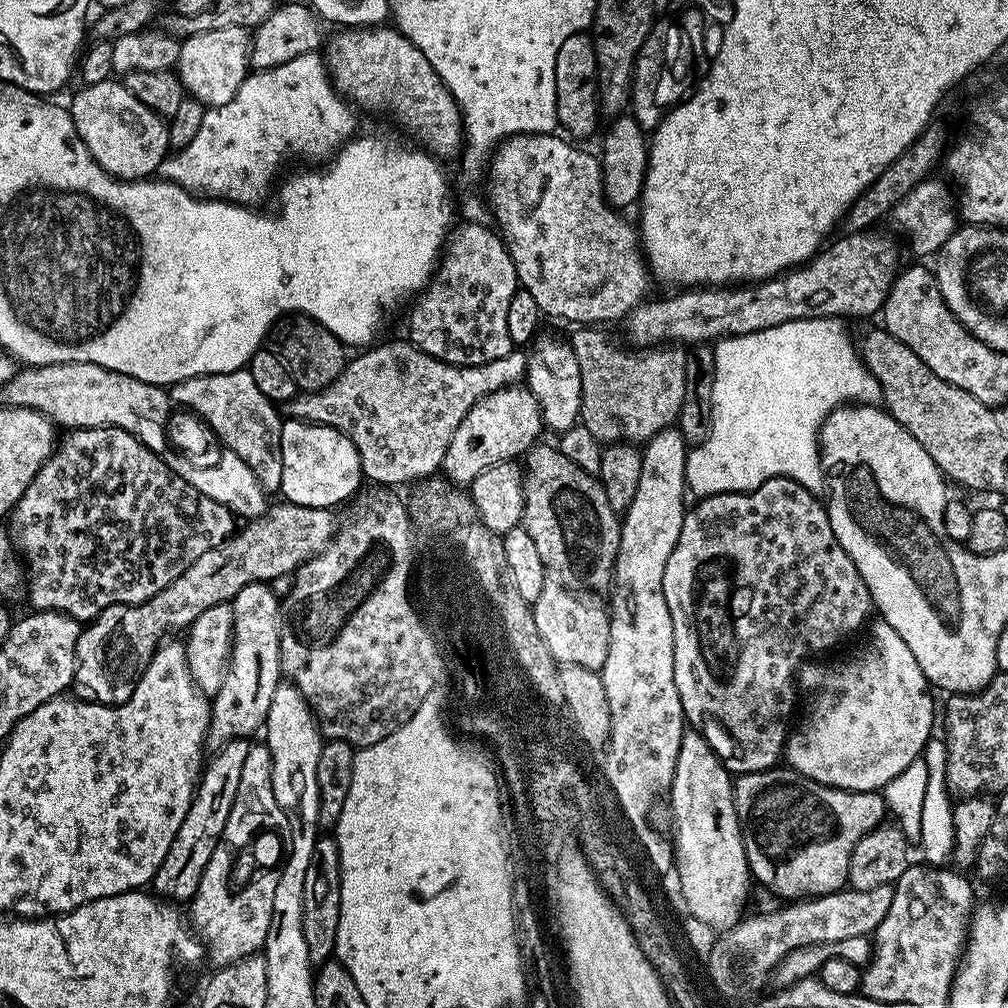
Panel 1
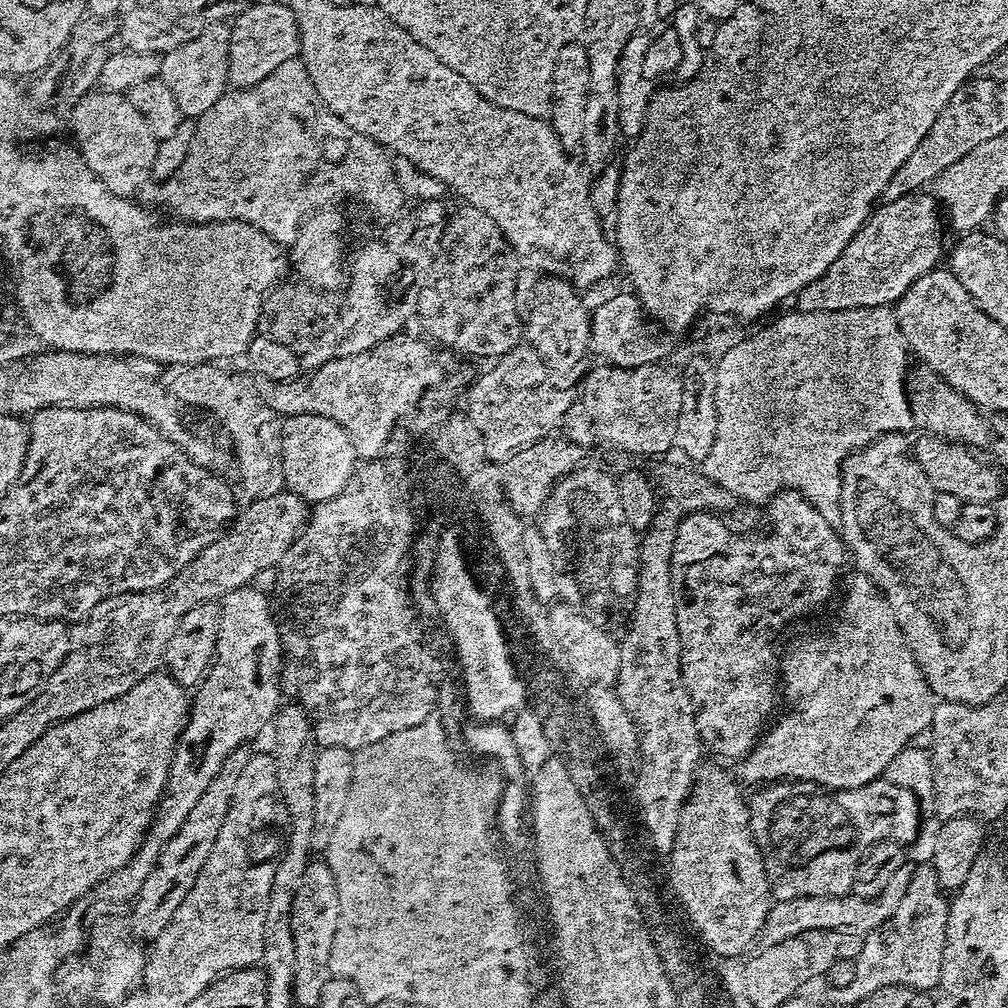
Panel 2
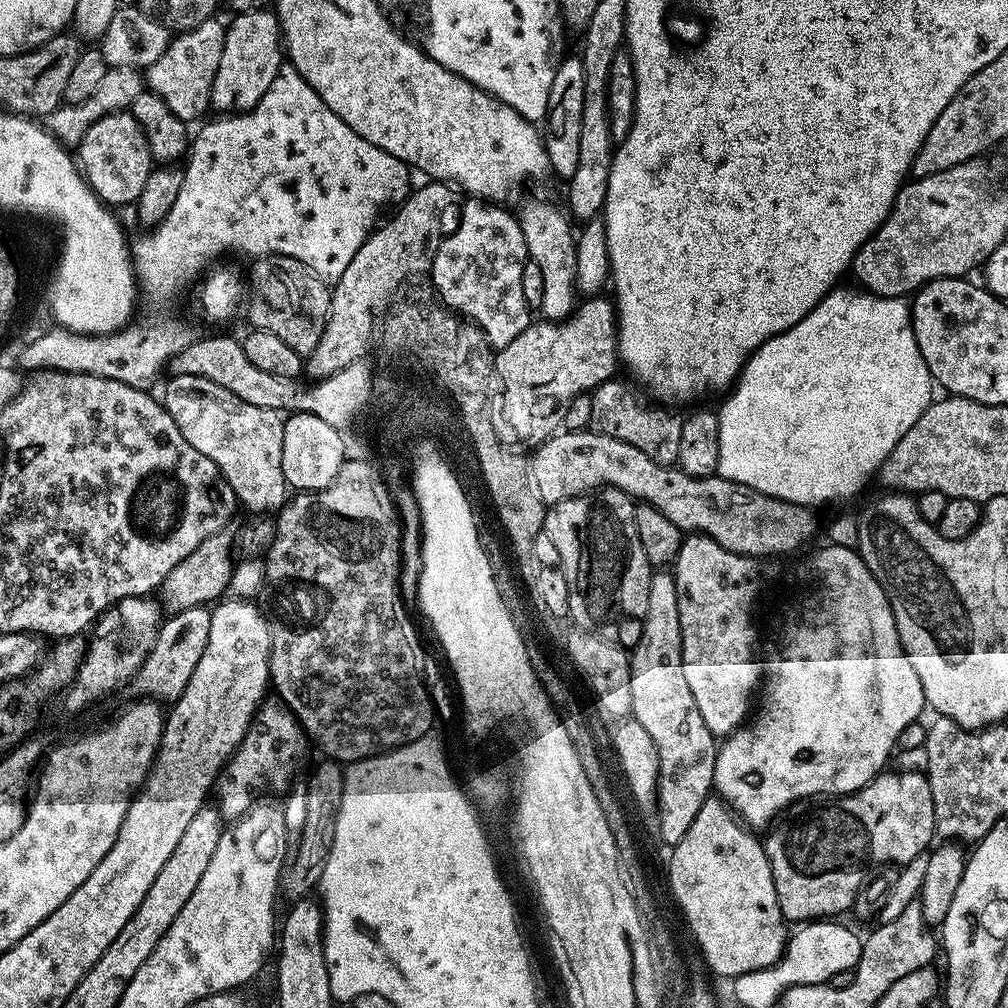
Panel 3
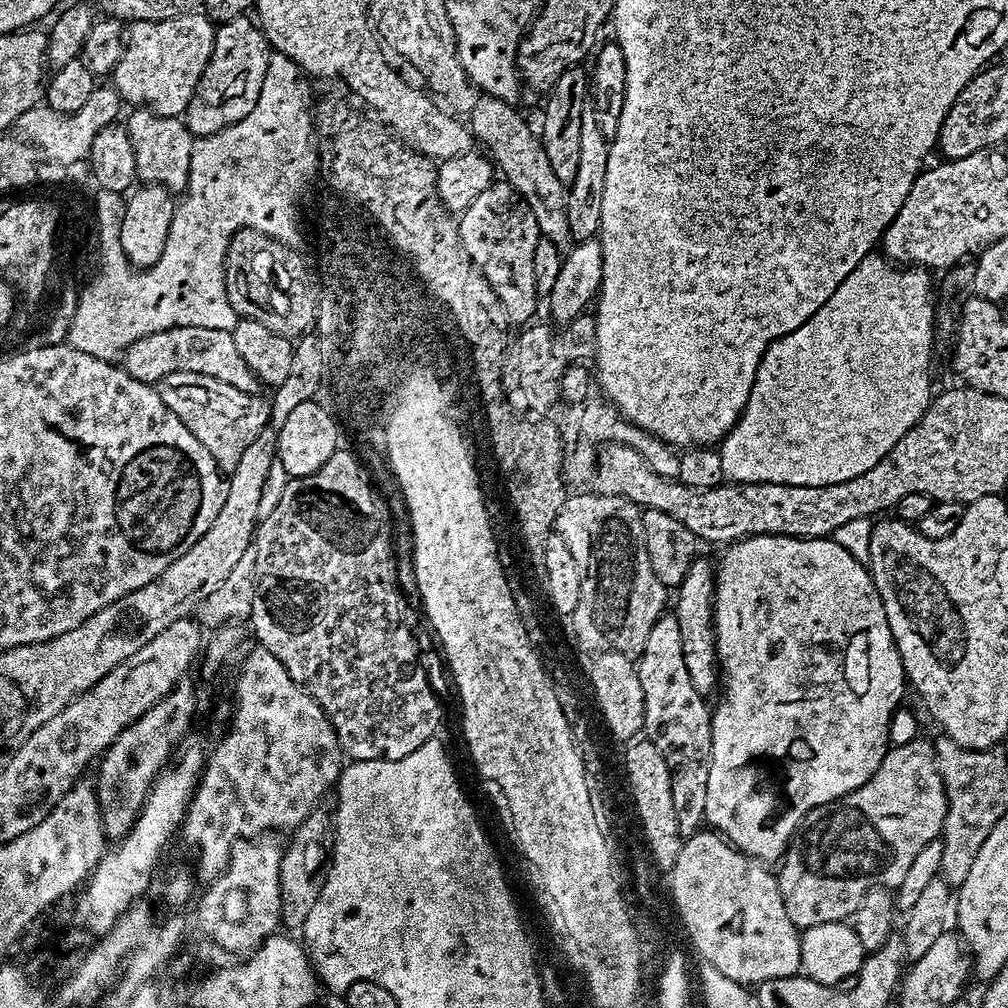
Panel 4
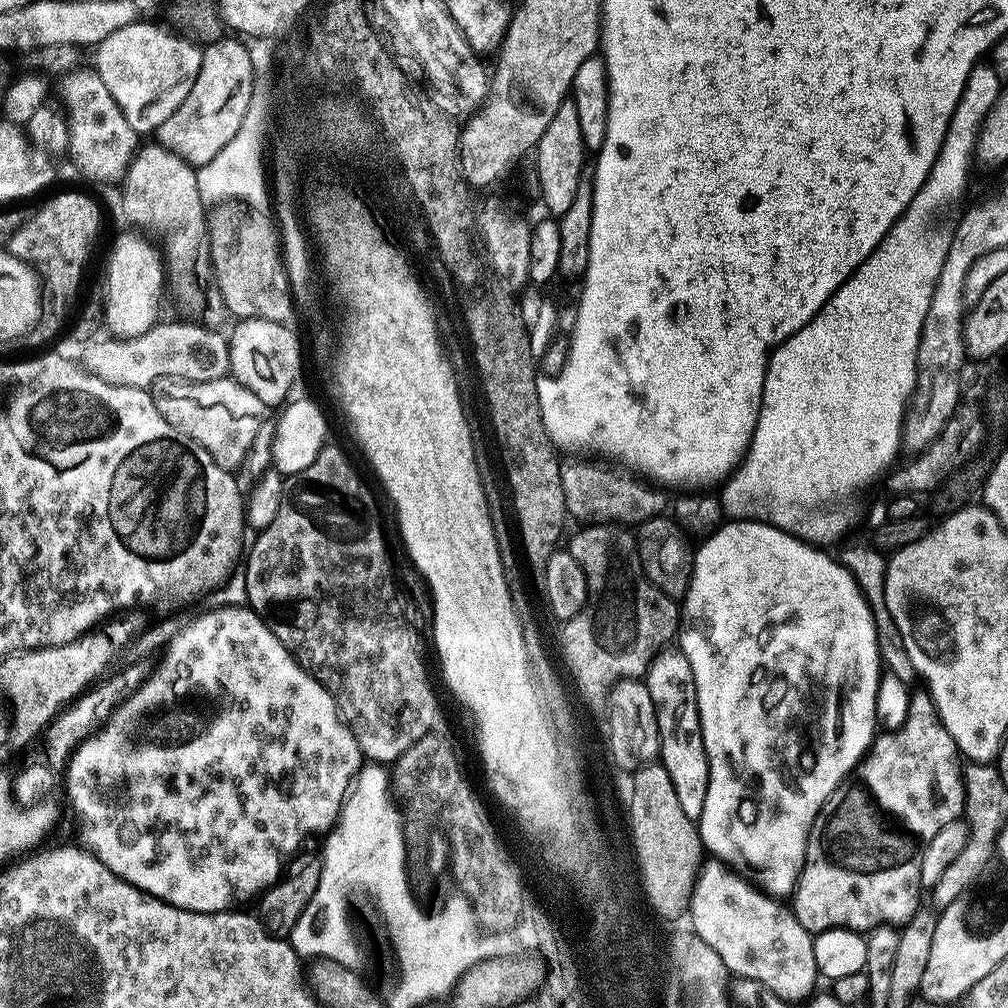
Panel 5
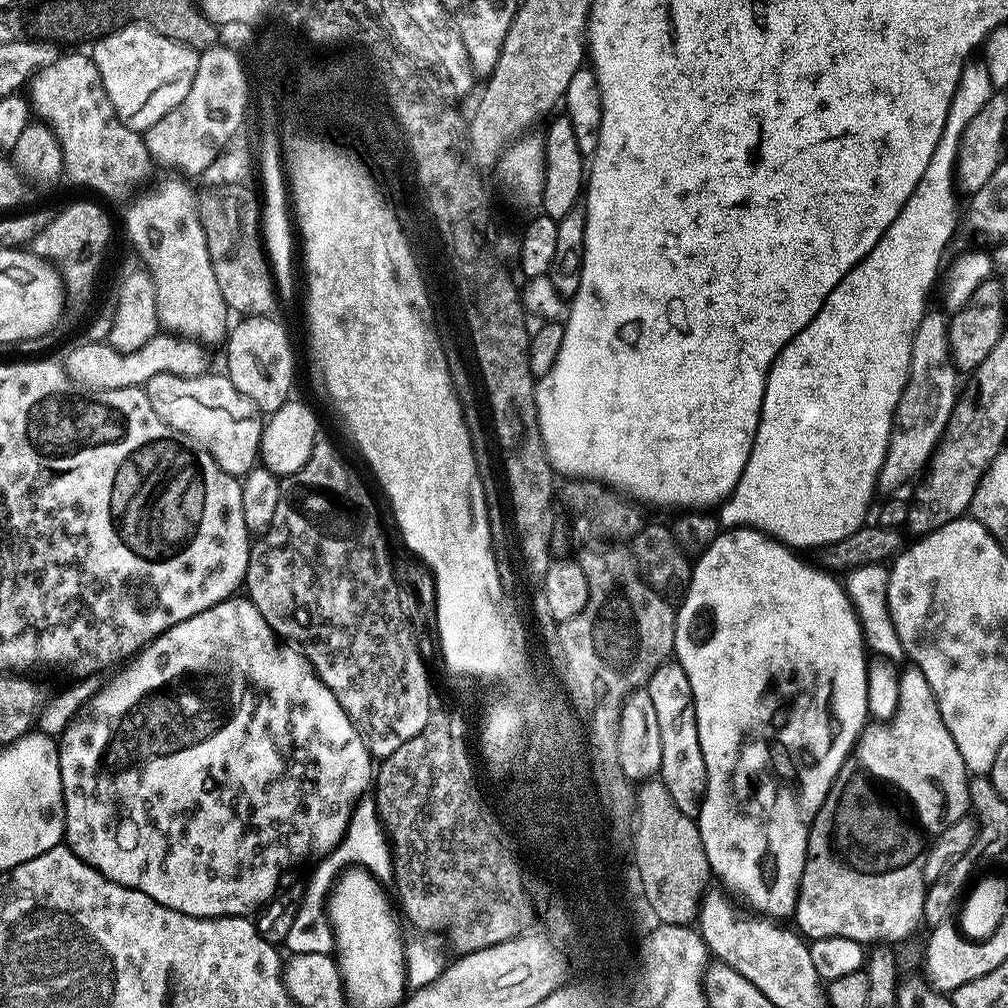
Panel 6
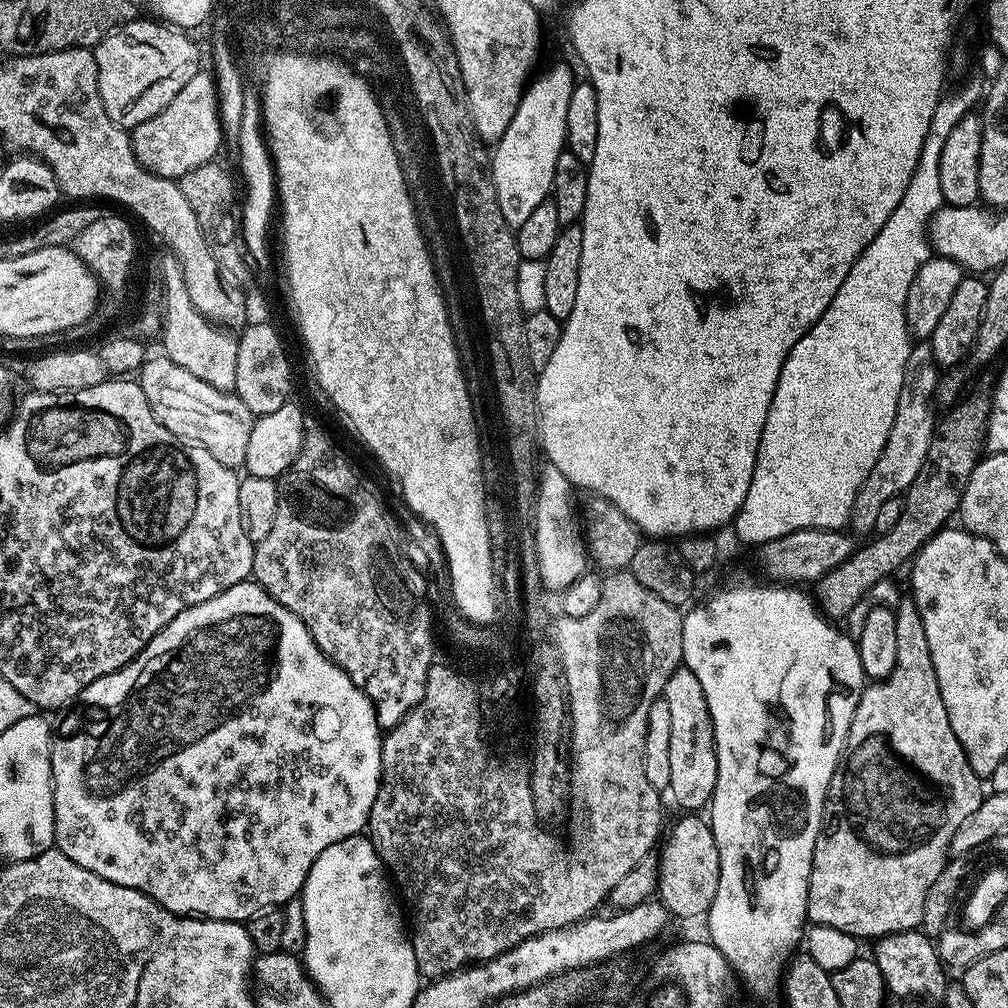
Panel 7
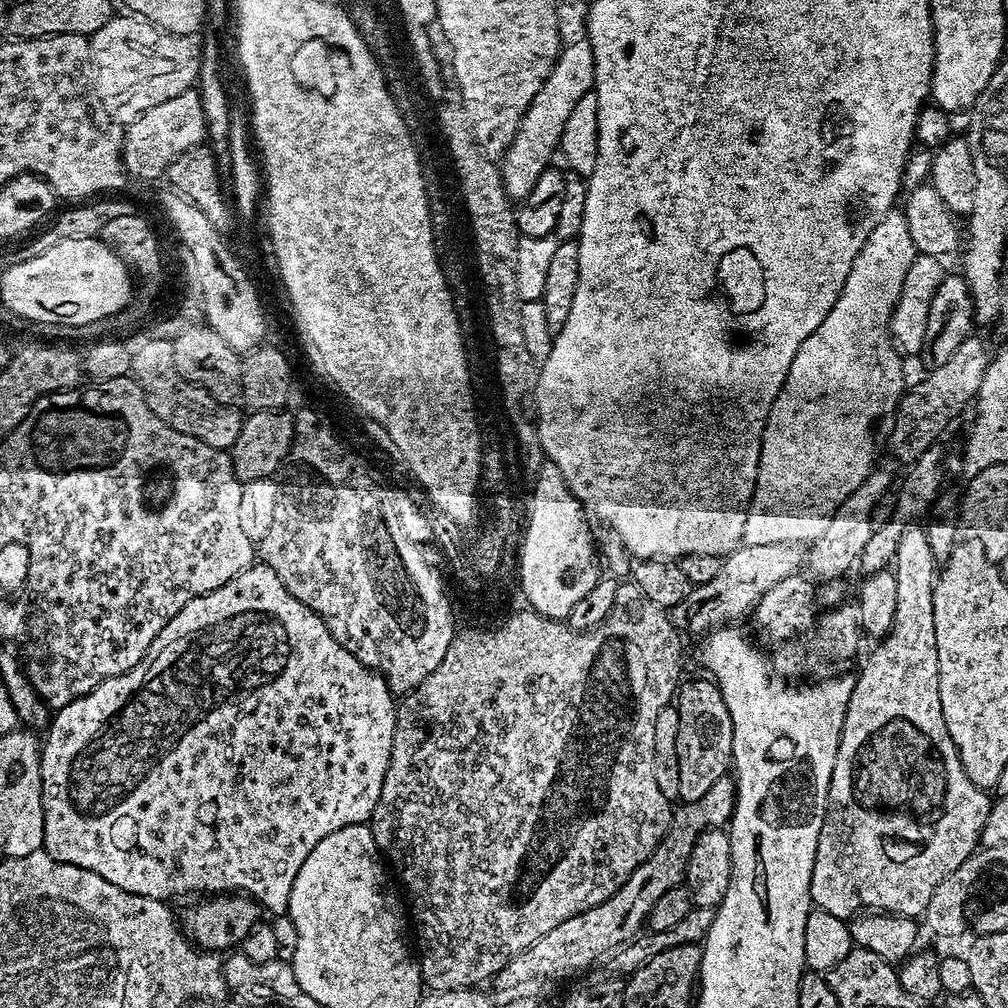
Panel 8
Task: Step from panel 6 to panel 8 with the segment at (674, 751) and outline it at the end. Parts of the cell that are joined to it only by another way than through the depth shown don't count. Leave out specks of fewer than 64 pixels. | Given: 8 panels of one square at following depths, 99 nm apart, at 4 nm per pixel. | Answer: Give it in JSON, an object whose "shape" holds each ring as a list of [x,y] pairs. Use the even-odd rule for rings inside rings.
{"shape":[[[685,679],[674,697],[674,707],[678,710],[678,797],[683,802],[698,802],[733,767],[730,712],[726,710],[720,687],[711,679],[703,679]]]}

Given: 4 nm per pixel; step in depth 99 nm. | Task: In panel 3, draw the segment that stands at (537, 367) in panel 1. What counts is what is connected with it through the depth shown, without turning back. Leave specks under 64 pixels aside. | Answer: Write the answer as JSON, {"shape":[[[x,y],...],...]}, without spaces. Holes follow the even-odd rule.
{"shape":[[[528,200],[518,211],[522,238],[526,238],[528,247],[528,258],[536,263],[538,270],[542,270],[542,306],[539,311],[548,315],[545,317],[552,322],[572,315],[578,303],[575,272],[577,237],[568,225],[569,217],[561,212],[544,200]]]}

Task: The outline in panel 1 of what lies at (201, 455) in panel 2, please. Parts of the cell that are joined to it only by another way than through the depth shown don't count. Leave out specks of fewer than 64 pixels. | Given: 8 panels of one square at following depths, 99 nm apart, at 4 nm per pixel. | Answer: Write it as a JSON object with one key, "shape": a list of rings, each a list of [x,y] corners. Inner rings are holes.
{"shape":[[[93,363],[44,364],[46,382],[44,392],[44,415],[51,416],[53,423],[65,429],[73,428],[118,428],[134,434],[152,452],[163,454],[170,447],[166,423],[172,413],[171,395],[159,384],[141,382],[129,375],[94,366]]]}

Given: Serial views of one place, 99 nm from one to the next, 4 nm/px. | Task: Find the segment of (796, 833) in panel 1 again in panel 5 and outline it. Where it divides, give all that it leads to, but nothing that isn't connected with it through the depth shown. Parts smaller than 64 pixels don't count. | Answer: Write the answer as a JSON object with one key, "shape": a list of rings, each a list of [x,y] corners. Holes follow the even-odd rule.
{"shape":[[[919,690],[920,692],[913,691],[911,693],[911,700],[909,702],[909,712],[904,724],[896,731],[885,731],[883,734],[877,735],[873,739],[872,747],[868,749],[863,760],[856,765],[854,769],[855,779],[860,779],[860,784],[852,784],[853,782],[845,782],[840,785],[839,788],[834,790],[834,794],[830,794],[830,798],[825,804],[818,810],[818,814],[814,818],[814,822],[810,826],[808,831],[808,837],[806,838],[806,850],[804,851],[804,865],[800,868],[800,876],[796,879],[796,886],[790,893],[790,907],[793,914],[798,918],[798,922],[802,922],[802,926],[810,933],[825,932],[831,928],[851,928],[854,932],[861,934],[867,933],[875,925],[893,925],[902,926],[908,919],[916,913],[918,907],[918,901],[916,901],[916,892],[918,893],[918,881],[920,879],[920,865],[918,863],[918,853],[921,851],[923,845],[930,842],[930,838],[934,838],[934,834],[938,834],[938,830],[942,830],[942,826],[946,826],[946,822],[954,822],[961,819],[964,814],[964,783],[962,781],[962,774],[959,765],[956,766],[956,760],[958,761],[958,753],[956,751],[956,743],[954,738],[950,738],[950,734],[944,728],[944,723],[940,721],[940,717],[936,715],[936,707],[932,705],[932,698],[928,695],[927,691]]]}

